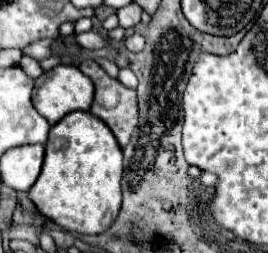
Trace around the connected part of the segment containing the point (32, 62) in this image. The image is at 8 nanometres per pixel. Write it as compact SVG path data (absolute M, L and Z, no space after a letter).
M24 55L22 57L22 61L20 61L20 67L30 75L30 77L40 77L42 75L42 67L40 67L40 63L36 61L36 59L32 59L32 57L28 57L28 55Z

